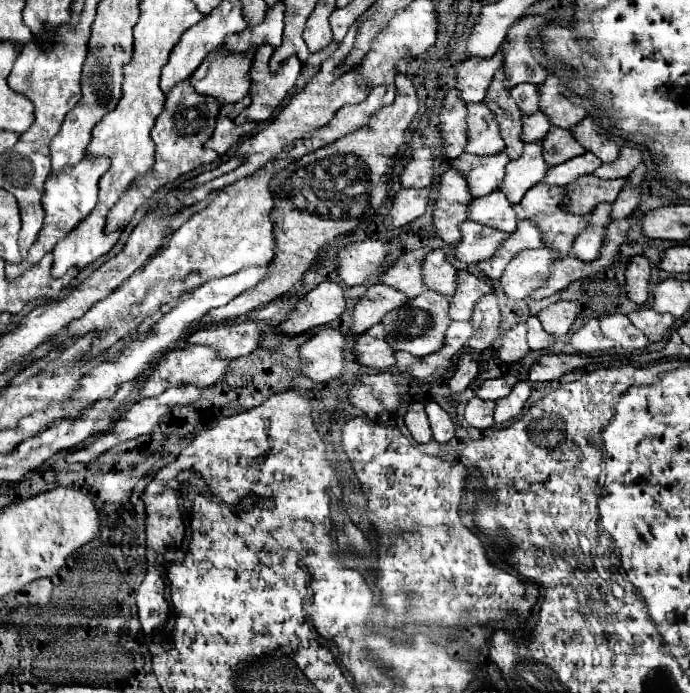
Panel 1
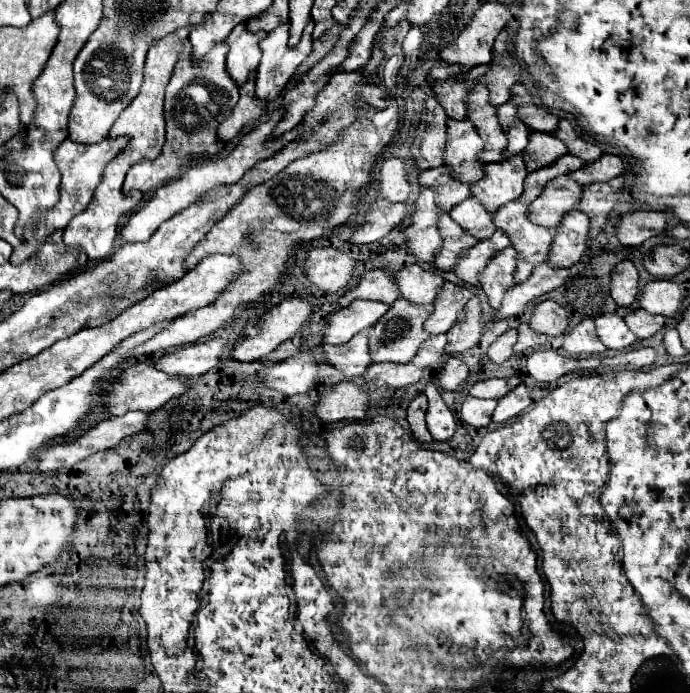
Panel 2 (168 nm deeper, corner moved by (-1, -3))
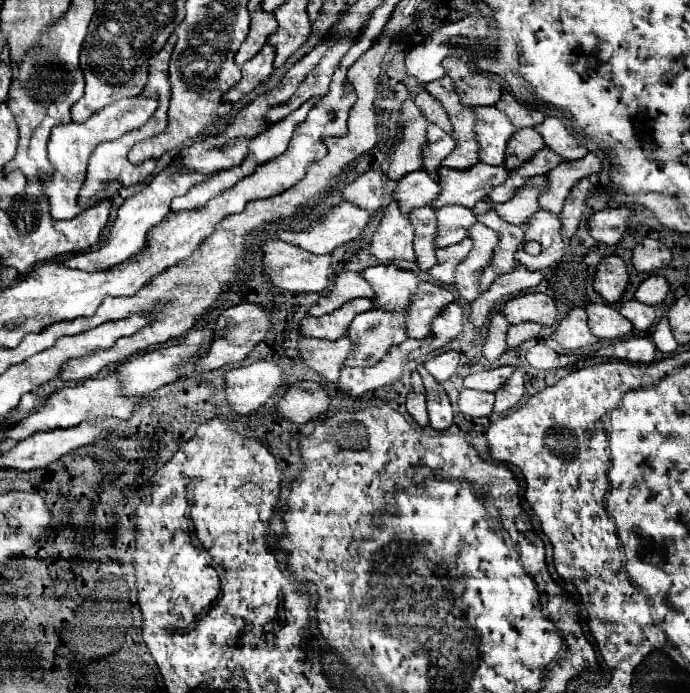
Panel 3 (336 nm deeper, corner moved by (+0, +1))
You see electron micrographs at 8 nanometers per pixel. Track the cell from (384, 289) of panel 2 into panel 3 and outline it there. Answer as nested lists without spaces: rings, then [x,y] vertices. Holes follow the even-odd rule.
[[[345,271],[345,273],[339,273],[337,279],[335,279],[335,285],[333,289],[323,295],[317,305],[313,305],[309,309],[309,315],[315,315],[315,317],[321,317],[321,315],[327,315],[335,309],[339,309],[343,303],[351,301],[351,299],[357,299],[357,297],[373,297],[373,289],[371,285],[359,275],[359,273],[351,273],[351,271]]]

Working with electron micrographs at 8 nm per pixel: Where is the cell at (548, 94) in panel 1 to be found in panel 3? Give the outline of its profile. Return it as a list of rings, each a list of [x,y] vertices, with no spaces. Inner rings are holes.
[[[503,91],[501,99],[495,103],[497,109],[503,109],[503,113],[507,113],[507,119],[517,127],[517,129],[523,129],[523,127],[535,127],[539,125],[545,115],[537,109],[531,109],[531,107],[525,107],[523,103],[519,103],[509,91]]]

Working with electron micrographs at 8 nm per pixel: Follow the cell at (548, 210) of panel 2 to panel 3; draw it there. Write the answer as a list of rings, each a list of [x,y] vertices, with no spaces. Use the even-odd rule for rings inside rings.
[[[543,175],[529,177],[527,185],[523,185],[523,189],[519,189],[519,193],[515,193],[515,197],[511,197],[511,201],[493,203],[491,199],[487,199],[487,203],[495,205],[495,211],[499,213],[499,217],[503,217],[503,221],[507,221],[511,225],[525,225],[529,221],[529,217],[539,211],[537,197],[545,189],[547,189],[547,181]]]

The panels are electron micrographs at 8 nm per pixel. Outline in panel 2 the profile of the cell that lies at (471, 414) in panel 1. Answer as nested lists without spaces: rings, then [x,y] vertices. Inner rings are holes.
[[[468,395],[460,409],[460,417],[464,423],[470,423],[472,427],[488,427],[494,409],[496,409],[496,401],[484,401]]]

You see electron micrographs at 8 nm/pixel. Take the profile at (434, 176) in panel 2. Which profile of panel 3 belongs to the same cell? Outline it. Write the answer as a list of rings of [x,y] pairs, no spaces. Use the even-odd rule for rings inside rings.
[[[413,171],[399,179],[397,189],[393,191],[393,199],[403,209],[403,213],[409,213],[415,207],[429,205],[439,195],[439,183],[435,183],[425,171]]]

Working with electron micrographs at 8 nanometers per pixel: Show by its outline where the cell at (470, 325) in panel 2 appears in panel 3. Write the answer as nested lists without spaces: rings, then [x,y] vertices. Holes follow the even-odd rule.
[[[451,303],[445,309],[441,309],[439,317],[435,317],[435,325],[431,325],[431,337],[425,337],[423,345],[415,353],[411,353],[411,357],[415,359],[419,355],[441,349],[447,341],[459,335],[461,323],[463,323],[463,311],[457,303]]]

